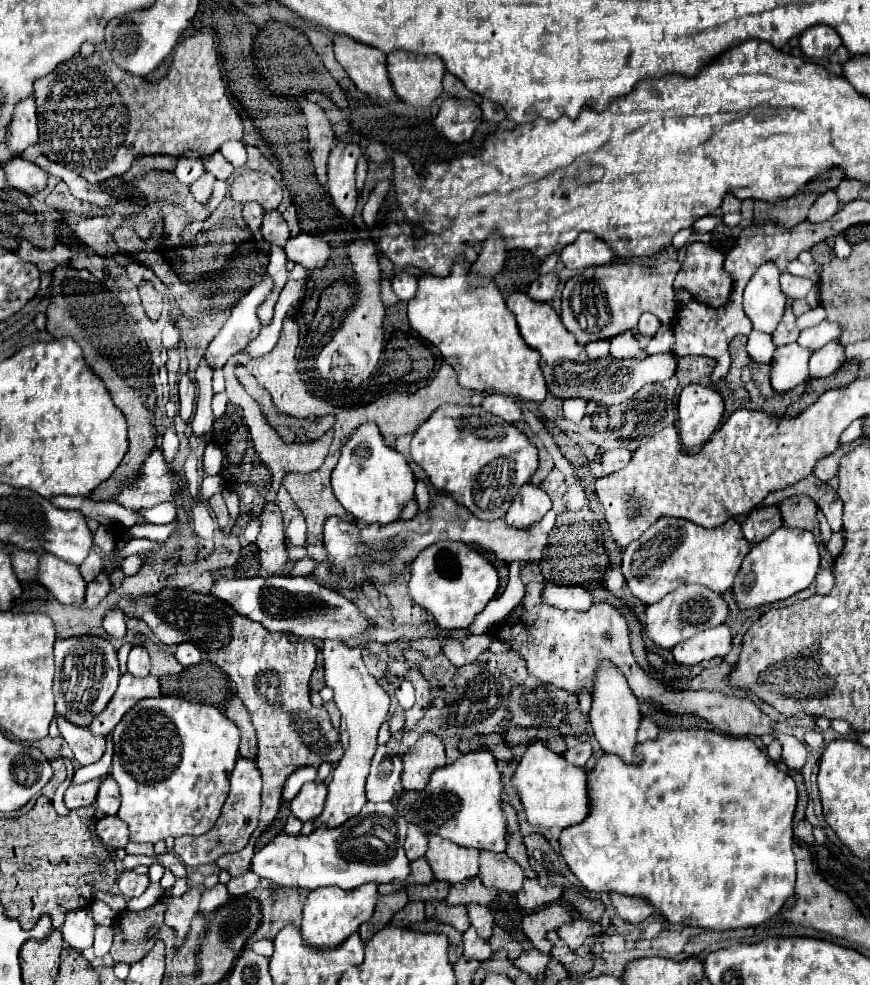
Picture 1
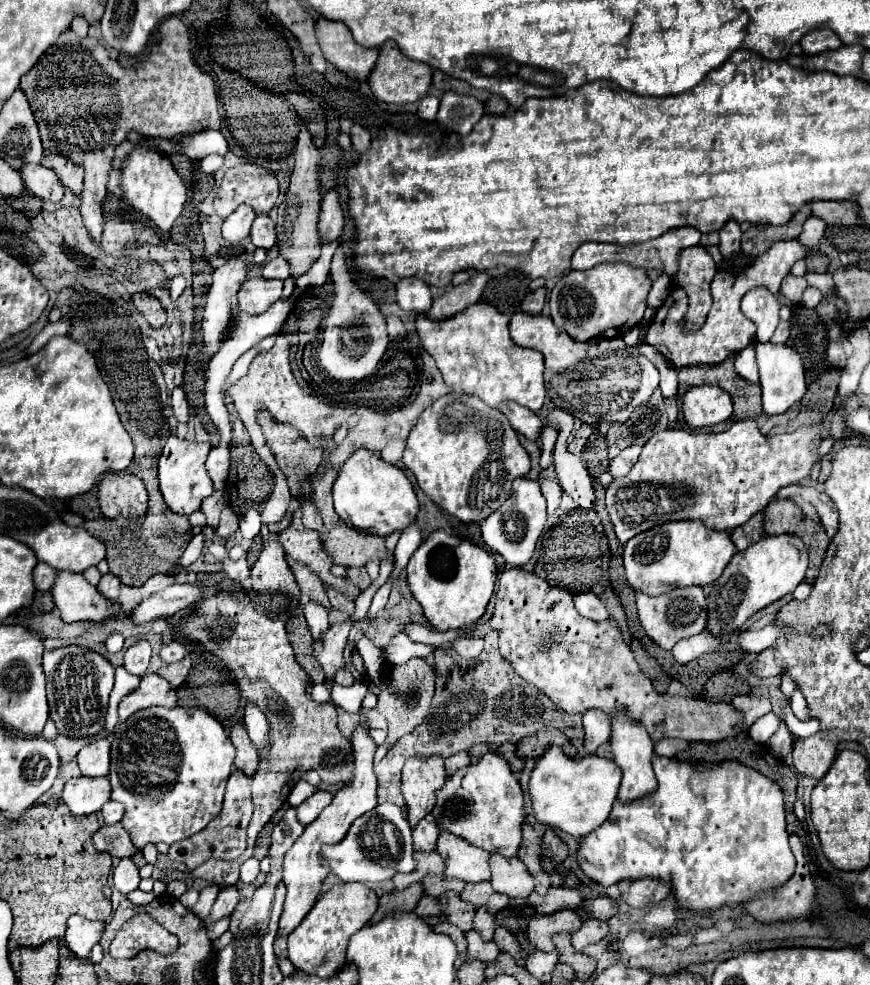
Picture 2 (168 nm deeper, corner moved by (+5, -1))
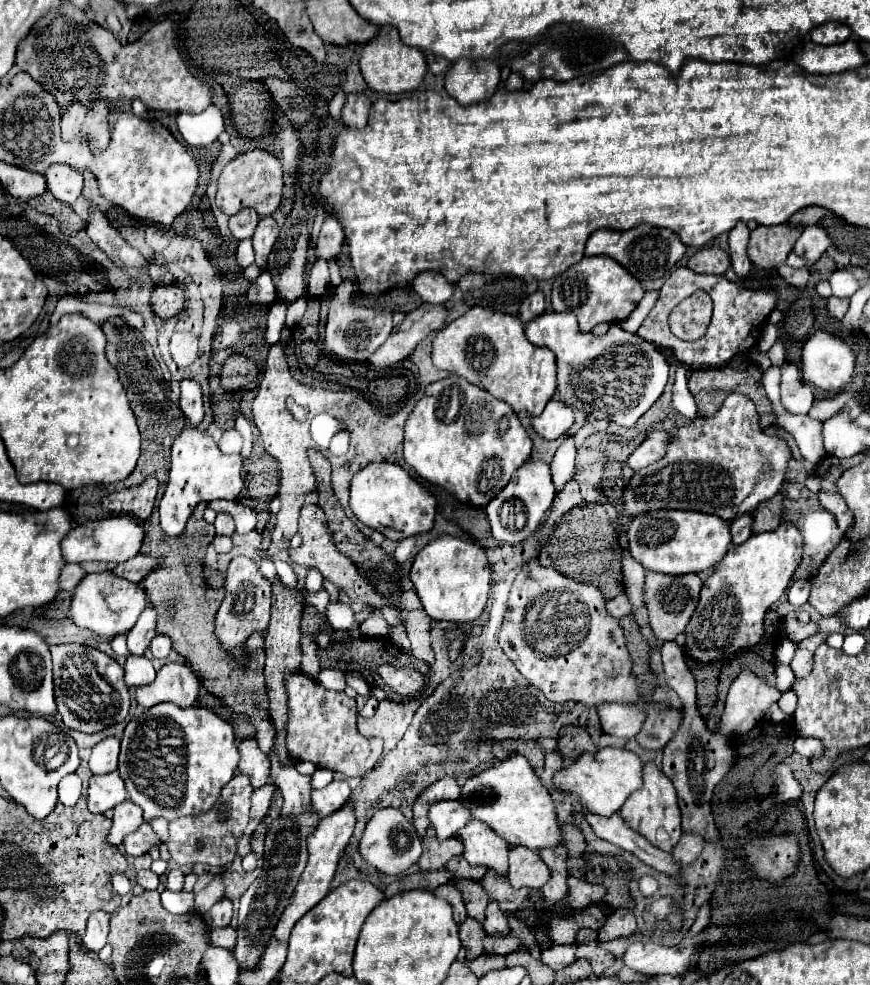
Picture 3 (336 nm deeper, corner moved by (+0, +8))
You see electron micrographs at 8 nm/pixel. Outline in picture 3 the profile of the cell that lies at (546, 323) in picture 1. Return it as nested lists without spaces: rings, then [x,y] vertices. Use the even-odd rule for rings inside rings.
[[[542,313],[526,323],[524,335],[528,341],[540,347],[548,347],[556,355],[558,365],[558,393],[566,405],[572,405],[596,419],[618,421],[622,427],[632,427],[662,395],[668,381],[668,363],[664,355],[642,337],[624,331],[618,323],[608,329],[606,335],[596,337],[594,333],[582,333],[578,329],[578,321],[574,313]]]

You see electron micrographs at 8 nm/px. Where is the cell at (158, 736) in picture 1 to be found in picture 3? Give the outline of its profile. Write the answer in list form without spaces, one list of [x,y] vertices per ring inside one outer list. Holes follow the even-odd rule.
[[[160,703],[132,719],[122,735],[118,773],[126,783],[130,801],[142,807],[144,821],[152,819],[178,819],[186,815],[202,815],[214,807],[220,799],[222,787],[234,777],[238,767],[238,739],[228,721],[220,719],[214,711],[206,707],[178,707],[172,703]]]

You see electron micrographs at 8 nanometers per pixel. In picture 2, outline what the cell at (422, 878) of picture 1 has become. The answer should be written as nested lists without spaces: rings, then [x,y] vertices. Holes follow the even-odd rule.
[[[415,852],[417,856],[417,870],[415,878],[423,878],[427,874],[443,874],[445,872],[445,860],[439,856],[439,852]]]

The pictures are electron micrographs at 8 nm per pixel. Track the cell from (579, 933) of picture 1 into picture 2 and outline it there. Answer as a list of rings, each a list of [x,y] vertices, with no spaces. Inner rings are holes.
[[[585,920],[581,930],[577,930],[573,934],[573,946],[575,950],[583,950],[589,944],[597,944],[601,942],[605,936],[609,934],[609,924],[601,922],[601,920]]]

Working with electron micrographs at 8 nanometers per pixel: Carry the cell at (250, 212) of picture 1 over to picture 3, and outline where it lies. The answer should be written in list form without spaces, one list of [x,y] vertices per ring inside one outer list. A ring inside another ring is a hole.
[[[242,209],[238,211],[236,215],[230,217],[230,231],[232,235],[242,241],[242,239],[250,239],[252,233],[254,233],[254,227],[258,223],[258,213],[256,211],[250,211],[250,209]]]

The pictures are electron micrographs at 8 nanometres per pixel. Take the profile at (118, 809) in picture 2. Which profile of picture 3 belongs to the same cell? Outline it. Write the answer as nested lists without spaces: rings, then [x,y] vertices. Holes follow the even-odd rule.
[[[126,801],[126,803],[118,805],[118,807],[114,807],[112,813],[114,813],[114,815],[112,815],[114,825],[112,825],[112,829],[110,829],[108,841],[110,841],[112,845],[120,845],[122,839],[124,839],[124,835],[128,835],[130,831],[138,829],[138,825],[144,821],[144,819],[142,819],[142,809],[140,809],[136,803]]]

